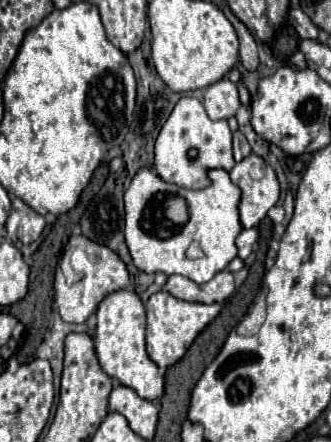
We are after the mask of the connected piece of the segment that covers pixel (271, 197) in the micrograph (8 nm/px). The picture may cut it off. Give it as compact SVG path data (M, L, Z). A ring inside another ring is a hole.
M251 153L231 169L231 181L241 187L239 215L245 229L259 225L267 211L279 201L279 181L263 157Z

